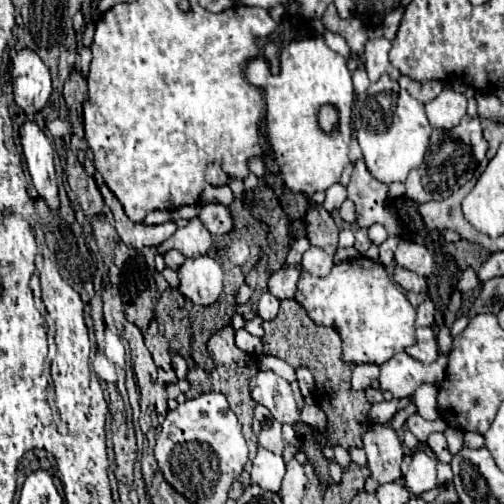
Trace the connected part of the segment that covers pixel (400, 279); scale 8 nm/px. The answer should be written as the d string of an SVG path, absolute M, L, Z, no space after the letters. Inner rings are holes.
M396 266L394 280L408 292L426 292L426 278L418 276L418 274L414 274L414 272L406 270L406 268Z

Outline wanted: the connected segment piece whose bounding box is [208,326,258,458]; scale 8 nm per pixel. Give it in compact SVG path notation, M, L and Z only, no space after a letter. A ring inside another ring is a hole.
M226 326L222 330L218 330L210 340L208 340L208 352L212 356L215 368L212 371L214 376L214 390L213 392L221 393L226 396L232 412L238 416L240 424L242 424L242 430L244 430L244 438L248 442L248 448L250 448L250 458L256 456L256 436L252 432L252 416L254 416L254 408L256 408L256 402L252 400L250 396L250 390L248 390L248 384L250 384L250 378L258 372L258 362L256 360L250 360L250 356L240 350L234 342L234 328L232 326ZM222 378L222 380L220 380Z

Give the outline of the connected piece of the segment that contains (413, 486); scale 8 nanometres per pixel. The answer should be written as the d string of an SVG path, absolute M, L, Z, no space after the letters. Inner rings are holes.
M418 452L406 472L406 484L412 494L432 490L436 486L436 462L430 456Z

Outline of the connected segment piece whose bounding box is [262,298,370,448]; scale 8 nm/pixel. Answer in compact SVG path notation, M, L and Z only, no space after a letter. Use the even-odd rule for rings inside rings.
M282 300L280 312L274 320L264 322L264 354L276 356L286 360L292 368L308 366L314 372L316 378L316 402L322 406L322 410L328 416L328 436L316 436L322 444L340 444L344 448L350 446L362 446L362 430L370 426L368 410L370 402L366 400L364 392L356 392L350 386L350 372L352 368L342 362L342 342L338 338L338 332L332 328L316 326L306 310L296 300Z

